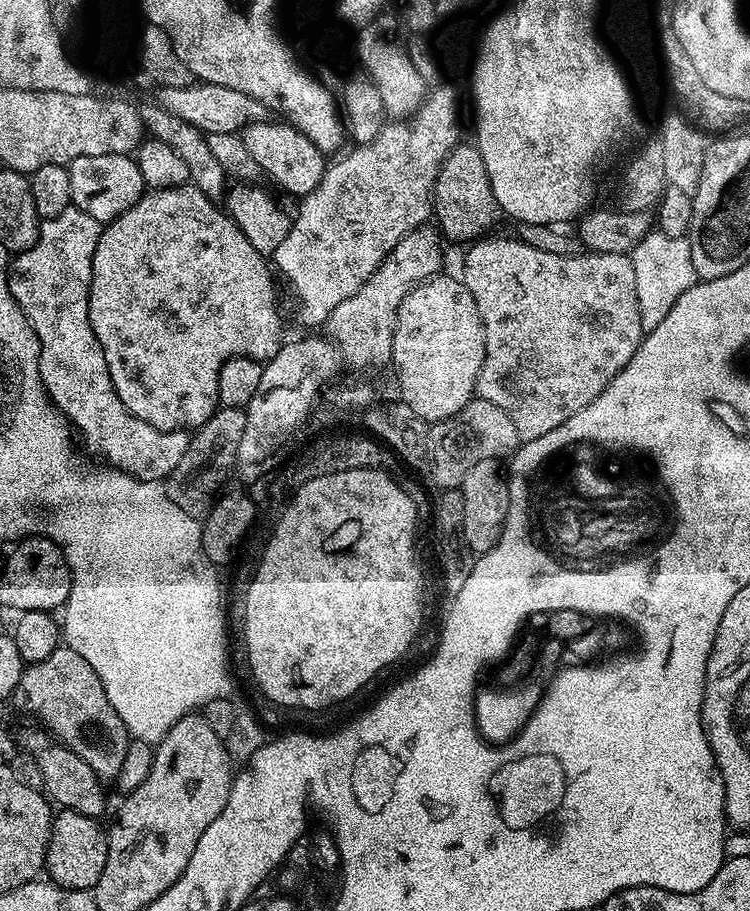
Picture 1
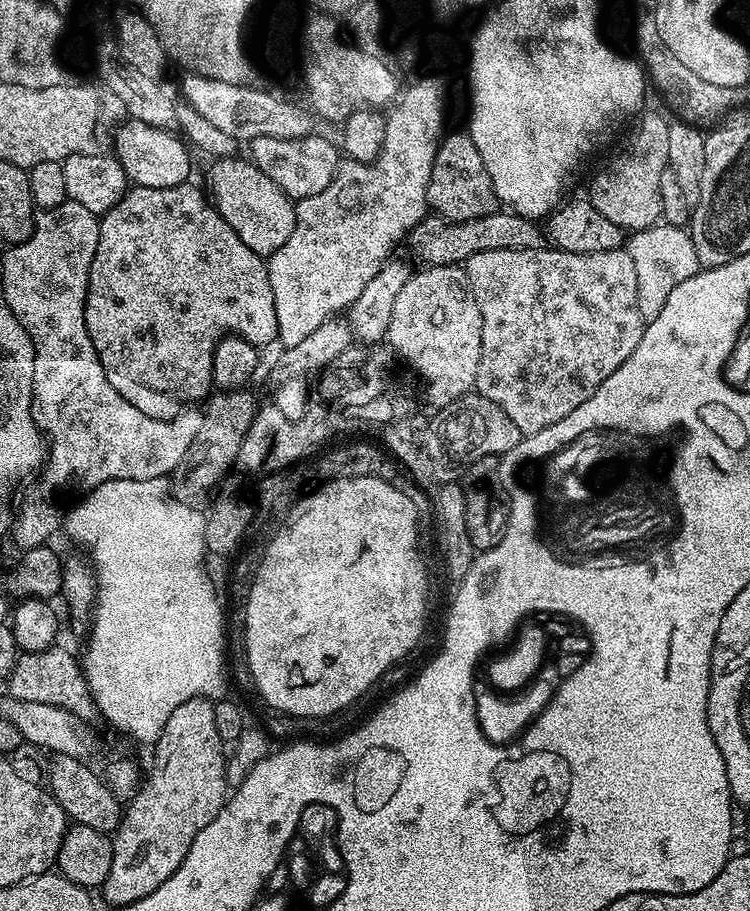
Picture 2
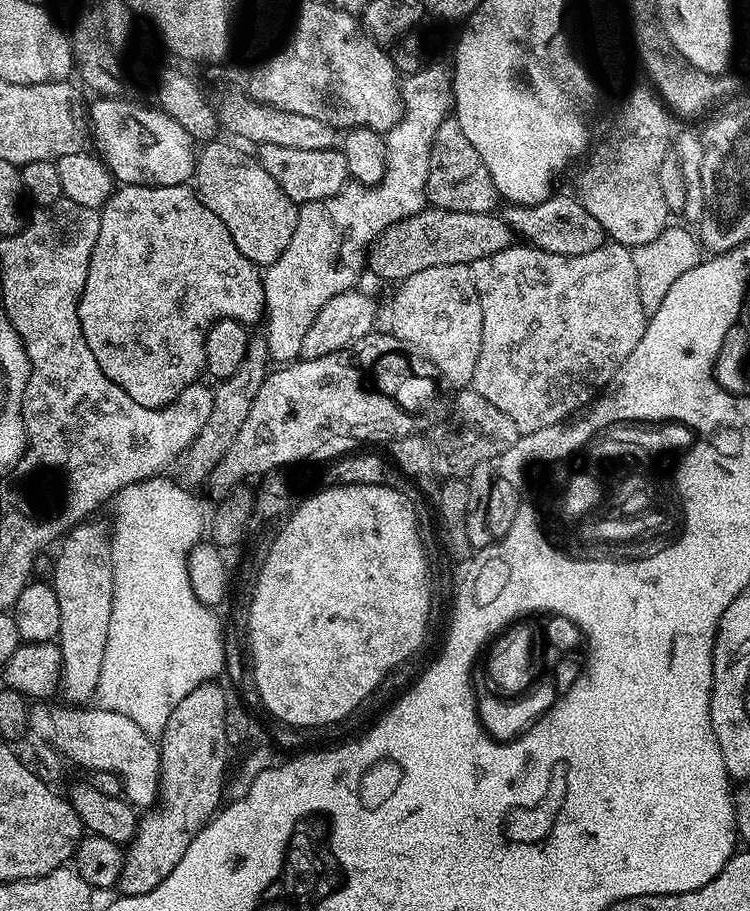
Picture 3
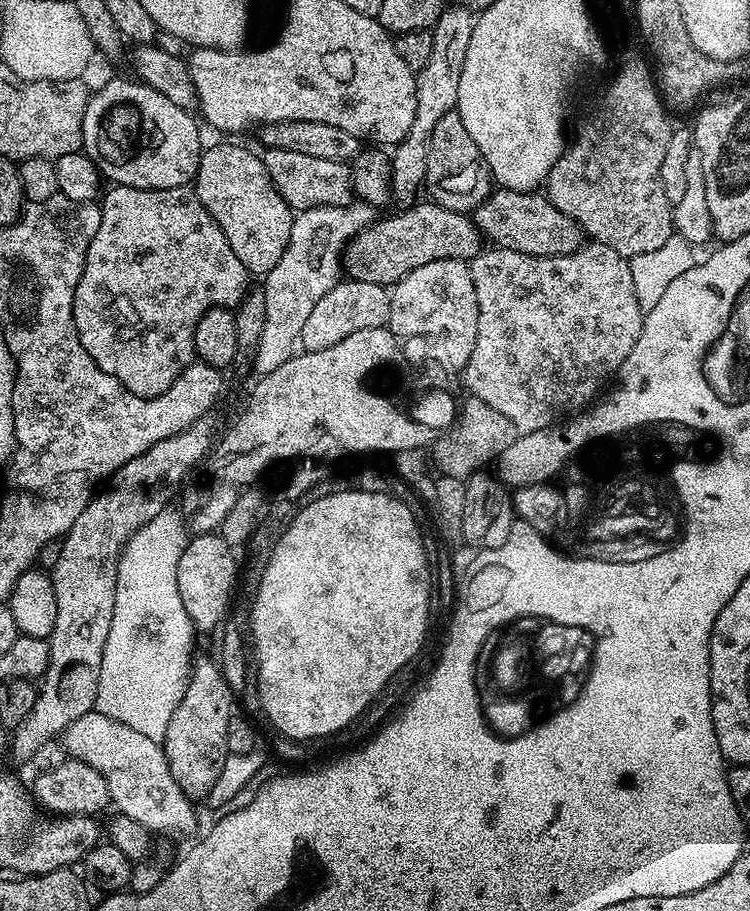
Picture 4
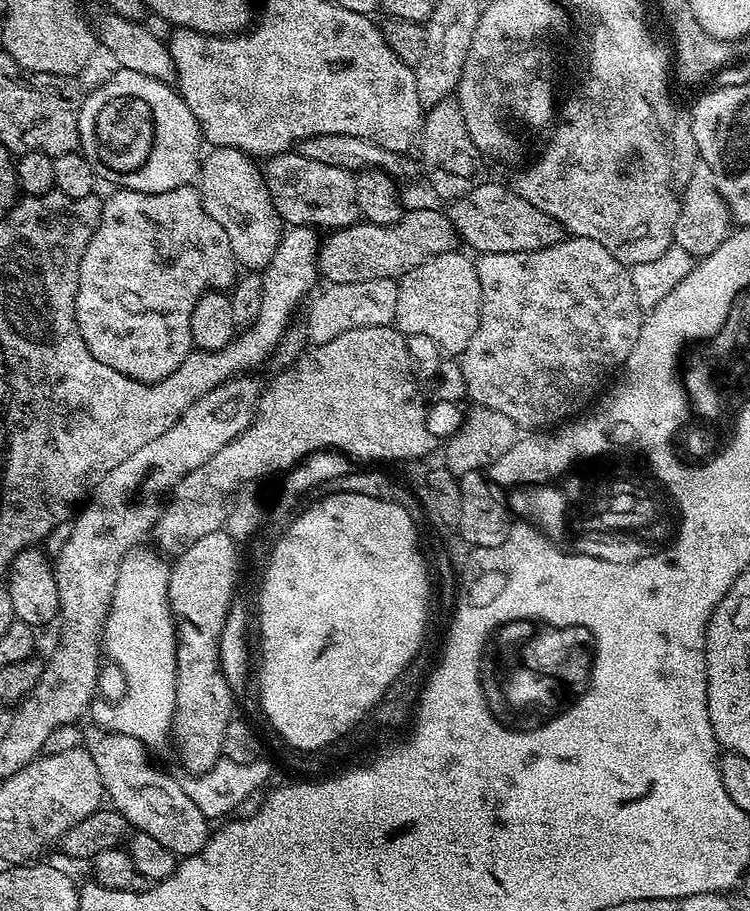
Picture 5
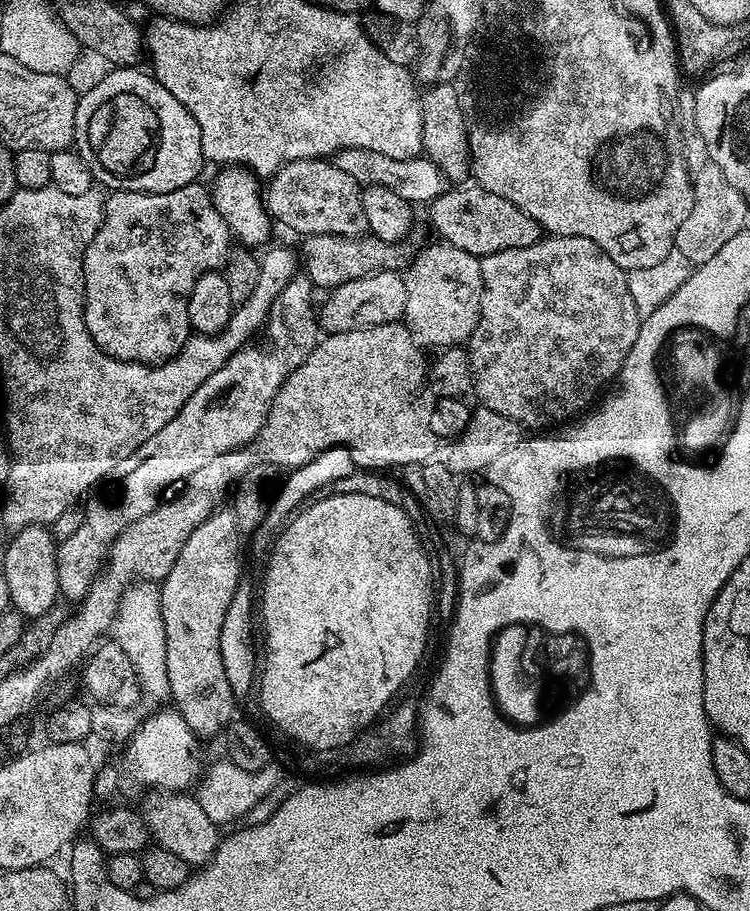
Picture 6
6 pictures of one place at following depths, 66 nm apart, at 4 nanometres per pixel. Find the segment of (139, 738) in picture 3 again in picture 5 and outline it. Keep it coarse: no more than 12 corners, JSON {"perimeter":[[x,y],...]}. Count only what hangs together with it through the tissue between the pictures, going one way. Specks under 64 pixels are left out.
{"perimeter":[[91,727],[84,747],[111,807],[178,858],[210,822],[130,735]]}

